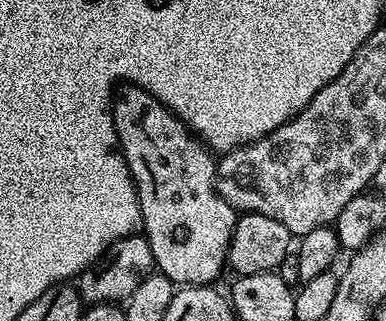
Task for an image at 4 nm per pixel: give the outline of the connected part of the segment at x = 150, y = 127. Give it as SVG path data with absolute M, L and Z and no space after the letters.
M123 85L114 92L111 104L113 125L117 129L119 147L127 162L135 192L139 195L139 217L142 234L149 241L158 274L169 277L176 285L206 287L228 266L227 247L235 228L237 212L215 189L216 156L210 147L181 122L169 108L164 107L153 93L134 85Z

